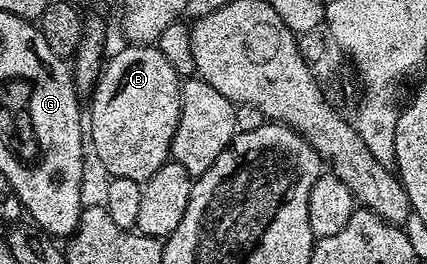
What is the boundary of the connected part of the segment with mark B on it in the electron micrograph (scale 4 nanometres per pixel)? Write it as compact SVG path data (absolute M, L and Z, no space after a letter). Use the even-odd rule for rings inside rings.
M132 44L123 46L115 57L108 59L95 83L91 97L91 116L89 112L89 148L95 151L101 167L108 177L129 178L144 181L153 178L157 170L167 163L171 154L173 134L177 134L177 122L181 118L181 77L169 66L165 54L158 46Z

